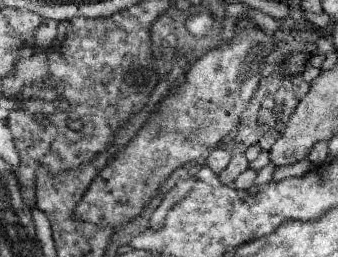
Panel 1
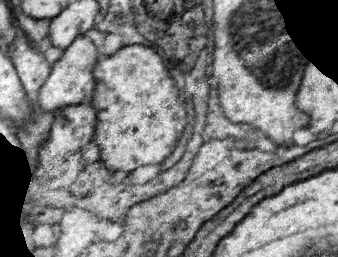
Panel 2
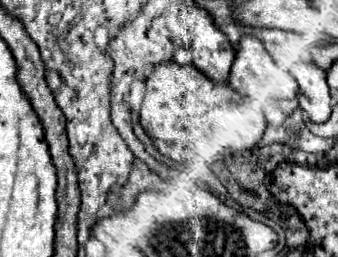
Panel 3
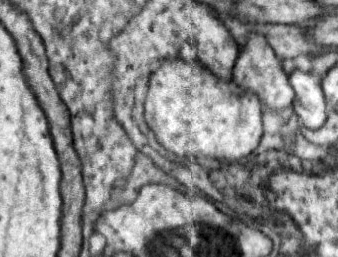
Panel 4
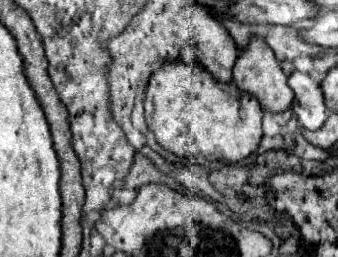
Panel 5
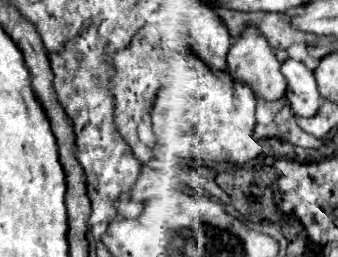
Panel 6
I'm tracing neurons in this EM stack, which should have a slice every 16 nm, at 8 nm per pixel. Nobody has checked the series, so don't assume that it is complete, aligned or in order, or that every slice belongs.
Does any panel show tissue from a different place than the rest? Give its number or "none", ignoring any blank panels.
1

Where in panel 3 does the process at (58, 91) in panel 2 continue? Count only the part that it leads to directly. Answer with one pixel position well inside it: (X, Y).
(255, 75)

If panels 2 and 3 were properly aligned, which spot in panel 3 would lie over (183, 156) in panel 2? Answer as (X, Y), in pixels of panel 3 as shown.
(133, 133)

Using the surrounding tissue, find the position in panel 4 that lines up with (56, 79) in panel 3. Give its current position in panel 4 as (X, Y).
(61, 73)

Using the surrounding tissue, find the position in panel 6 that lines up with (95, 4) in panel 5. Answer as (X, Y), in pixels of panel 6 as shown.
(101, 17)

